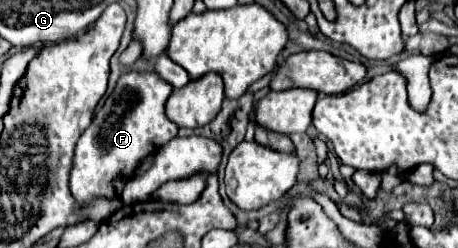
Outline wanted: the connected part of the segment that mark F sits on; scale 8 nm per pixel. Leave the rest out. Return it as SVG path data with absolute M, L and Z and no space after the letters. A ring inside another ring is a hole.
M129 70L119 78L115 90L107 96L103 108L95 114L91 126L81 134L75 146L69 188L81 208L91 206L97 198L119 198L125 184L135 176L141 158L155 154L165 142L177 136L179 126L165 116L165 102L171 92L173 86L155 70Z

